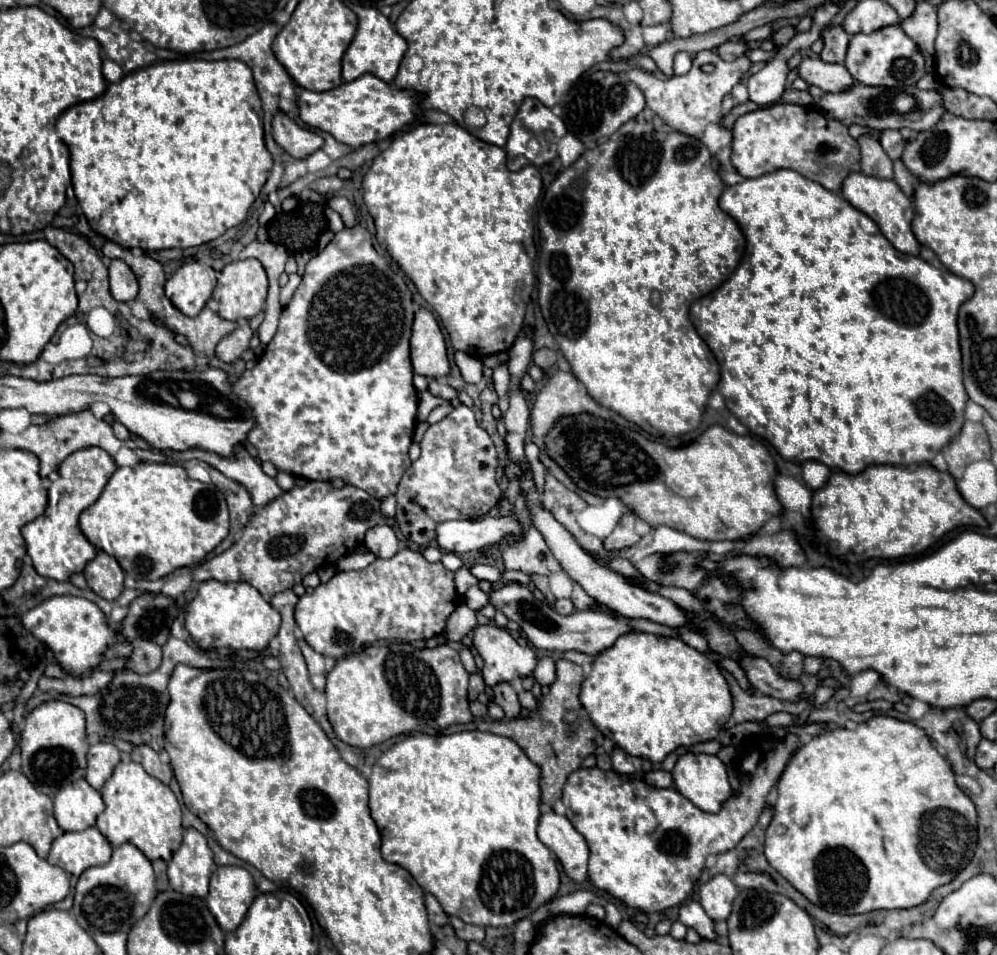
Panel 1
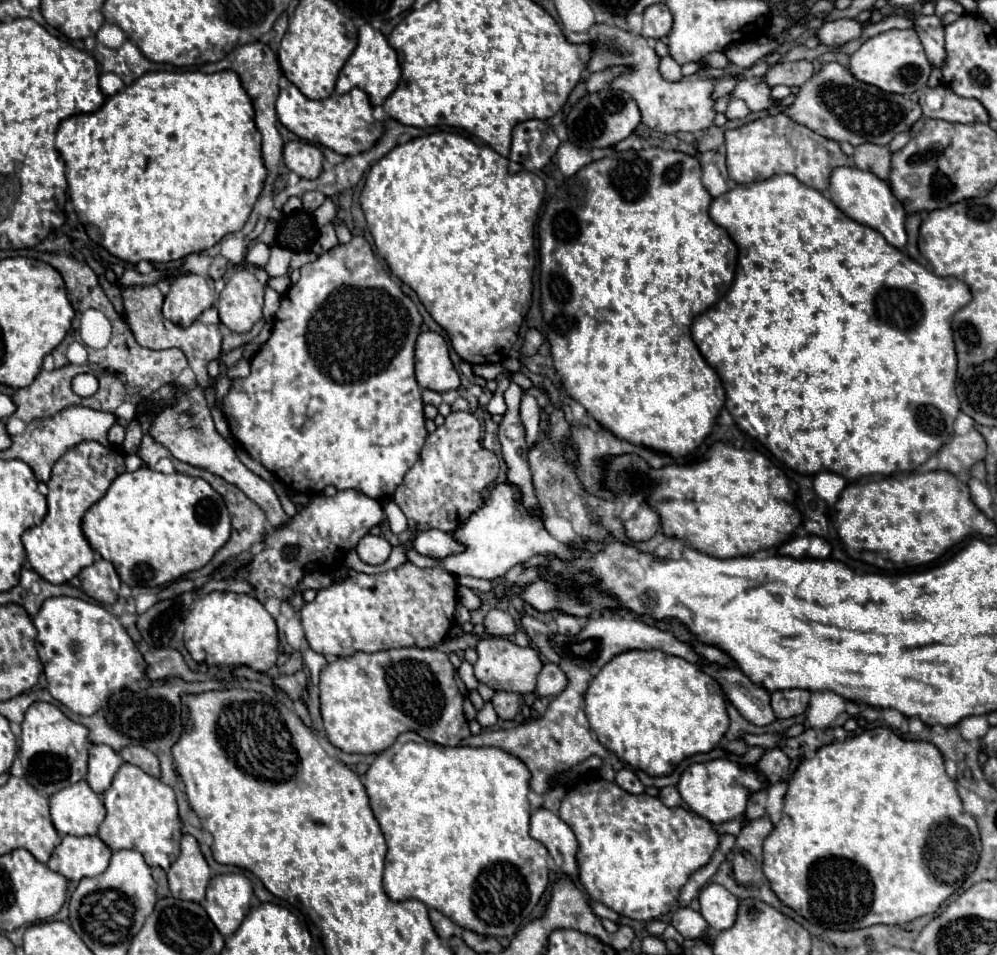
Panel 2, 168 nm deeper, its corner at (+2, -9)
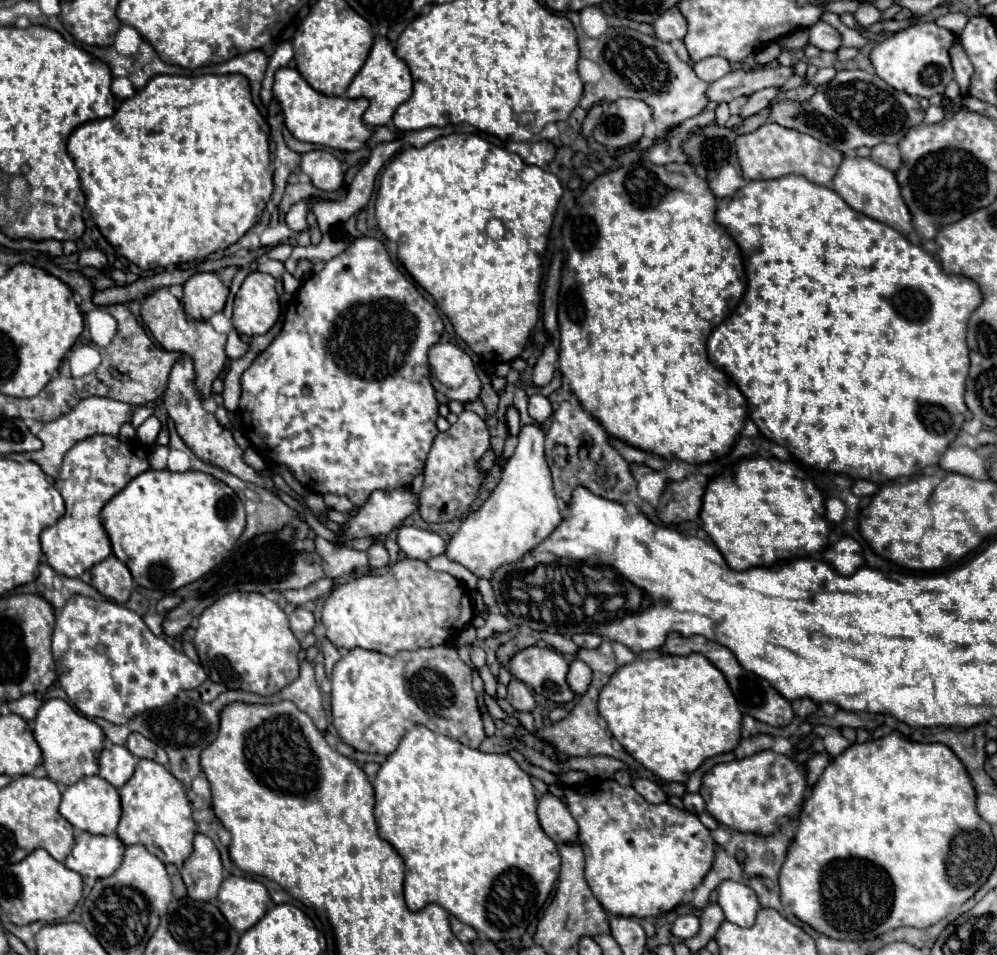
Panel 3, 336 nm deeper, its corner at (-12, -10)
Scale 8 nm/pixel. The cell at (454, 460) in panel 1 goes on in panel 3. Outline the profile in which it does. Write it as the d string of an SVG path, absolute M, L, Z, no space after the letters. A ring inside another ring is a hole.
M464 410L458 416L458 422L452 424L446 432L438 432L434 438L432 450L426 460L424 468L424 486L420 490L420 514L426 522L446 522L452 518L462 516L462 512L468 510L468 506L478 496L480 484L484 480L484 474L478 470L476 462L484 456L484 452L490 448L490 432L486 422L474 414Z

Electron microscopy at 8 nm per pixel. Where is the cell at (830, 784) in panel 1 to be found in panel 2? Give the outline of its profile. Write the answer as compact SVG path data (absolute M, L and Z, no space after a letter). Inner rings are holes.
M874 727L868 729L848 741L834 741L830 745L820 747L814 757L804 759L798 769L794 771L792 779L788 781L788 789L784 795L784 809L782 819L774 825L772 833L764 841L764 875L770 881L772 891L780 897L782 903L792 907L798 915L806 917L810 923L820 925L824 929L848 931L848 929L862 929L876 923L884 925L902 925L914 921L916 917L936 913L938 907L958 891L964 879L974 871L976 861L980 857L980 835L976 819L964 809L962 799L956 791L954 779L948 777L944 769L944 759L940 751L928 741L906 741L900 739L890 727Z

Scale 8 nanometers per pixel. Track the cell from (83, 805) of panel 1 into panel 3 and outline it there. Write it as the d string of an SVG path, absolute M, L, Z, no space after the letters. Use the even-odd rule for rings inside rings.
M84 776L62 792L60 814L76 828L90 834L114 834L120 822L120 796L118 790L100 776Z

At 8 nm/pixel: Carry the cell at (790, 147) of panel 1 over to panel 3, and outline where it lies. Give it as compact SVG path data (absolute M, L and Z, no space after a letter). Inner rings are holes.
M764 124L752 134L744 134L736 138L736 152L738 152L738 162L742 168L742 176L746 180L768 180L768 178L780 178L786 174L798 174L808 178L814 184L826 186L834 174L836 168L842 162L842 154L820 140L800 134L790 128L782 128L778 124Z

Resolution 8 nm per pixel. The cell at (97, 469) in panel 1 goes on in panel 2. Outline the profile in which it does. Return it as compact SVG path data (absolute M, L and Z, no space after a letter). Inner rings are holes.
M84 441L74 449L66 451L52 467L52 477L48 481L50 493L46 495L48 513L44 521L22 535L28 561L32 569L46 581L60 585L74 579L80 569L94 561L94 551L88 545L80 523L84 513L104 497L112 479L124 473L124 453L120 449L108 449L94 441Z

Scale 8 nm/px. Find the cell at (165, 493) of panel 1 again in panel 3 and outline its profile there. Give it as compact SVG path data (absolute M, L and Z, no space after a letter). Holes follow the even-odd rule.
M148 470L136 476L102 508L102 524L110 536L112 552L130 568L138 586L148 590L174 592L202 578L226 558L246 526L246 514L238 494L210 474L196 470L182 474L170 470Z

